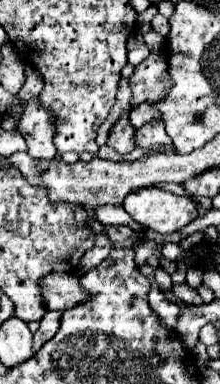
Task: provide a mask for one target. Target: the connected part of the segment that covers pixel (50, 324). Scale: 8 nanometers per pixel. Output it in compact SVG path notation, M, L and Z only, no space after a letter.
M49 312L45 314L45 318L41 320L41 328L37 330L35 338L33 338L33 350L37 352L47 340L51 340L57 330L59 330L59 324L61 324L61 312Z

